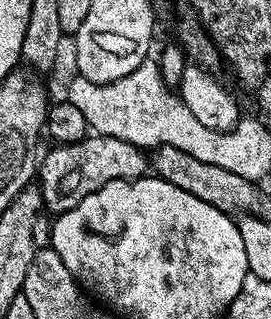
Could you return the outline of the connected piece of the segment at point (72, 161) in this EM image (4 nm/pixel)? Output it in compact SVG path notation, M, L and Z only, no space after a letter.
M91 133L76 143L55 145L52 148L38 164L37 186L44 195L44 208L51 210L52 207L56 216L73 210L78 203L85 201L85 197L89 197L89 193L97 193L97 189L109 181L141 179L149 171L149 159L144 148L134 147L129 141L121 141L117 137Z

